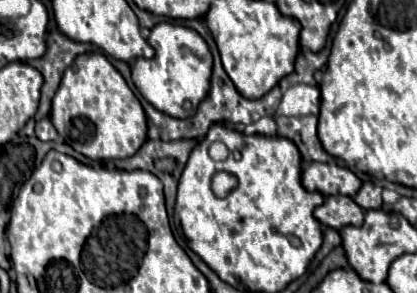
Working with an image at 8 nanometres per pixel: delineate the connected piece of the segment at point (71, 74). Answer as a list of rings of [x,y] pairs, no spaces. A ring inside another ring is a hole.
[[[99,51],[79,55],[65,71],[49,117],[63,141],[89,159],[133,157],[147,139],[147,117],[139,99]]]

